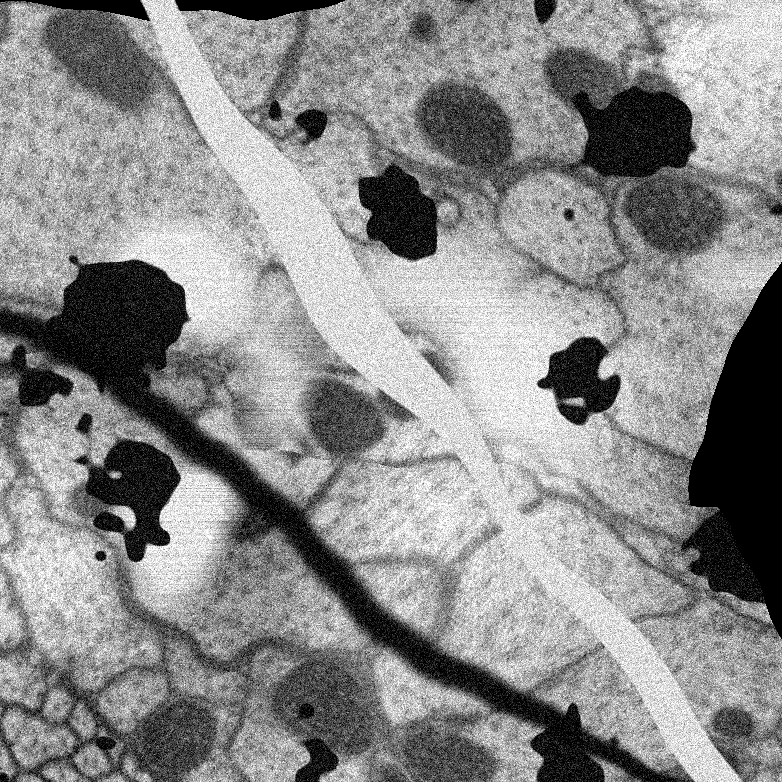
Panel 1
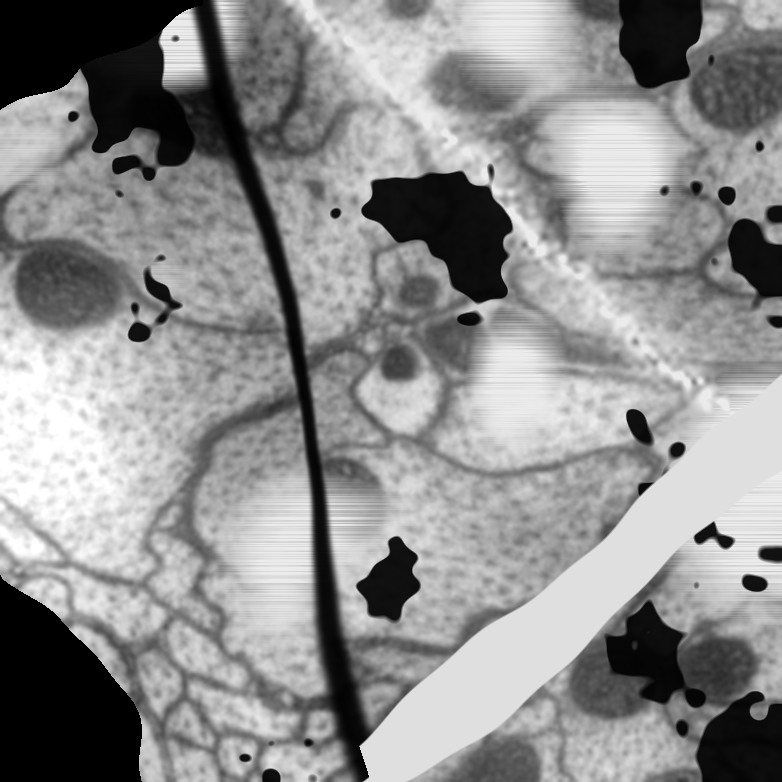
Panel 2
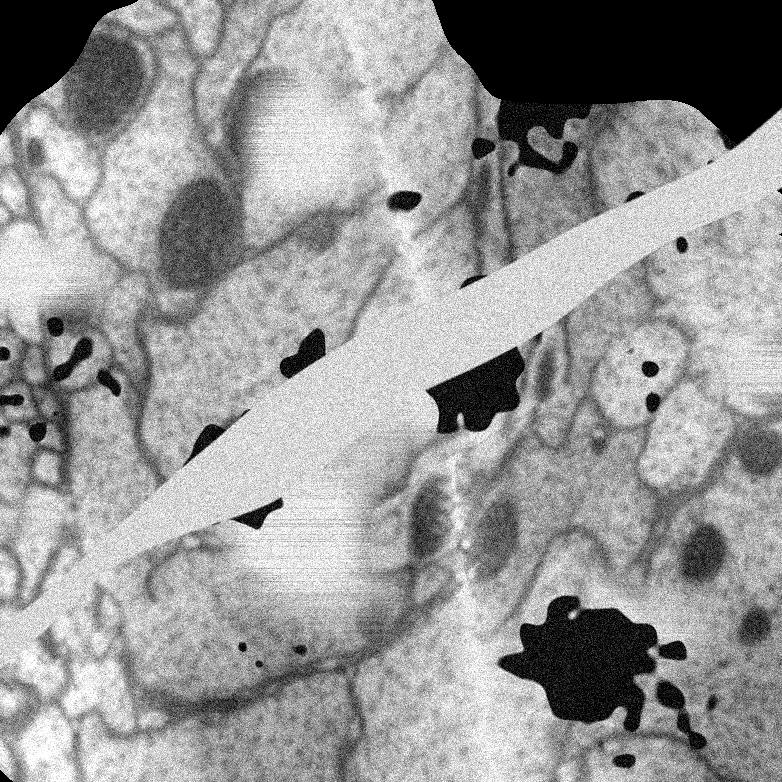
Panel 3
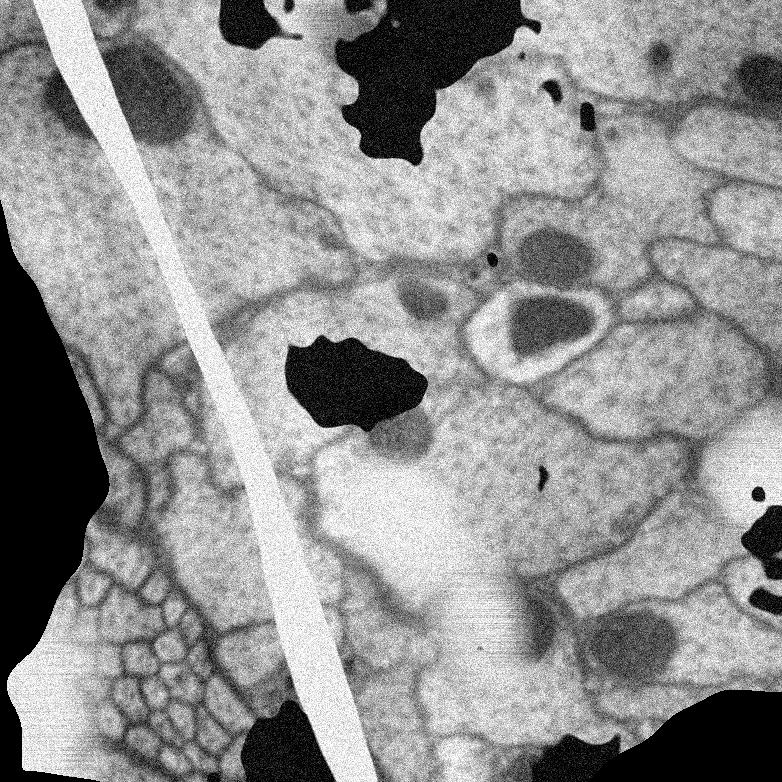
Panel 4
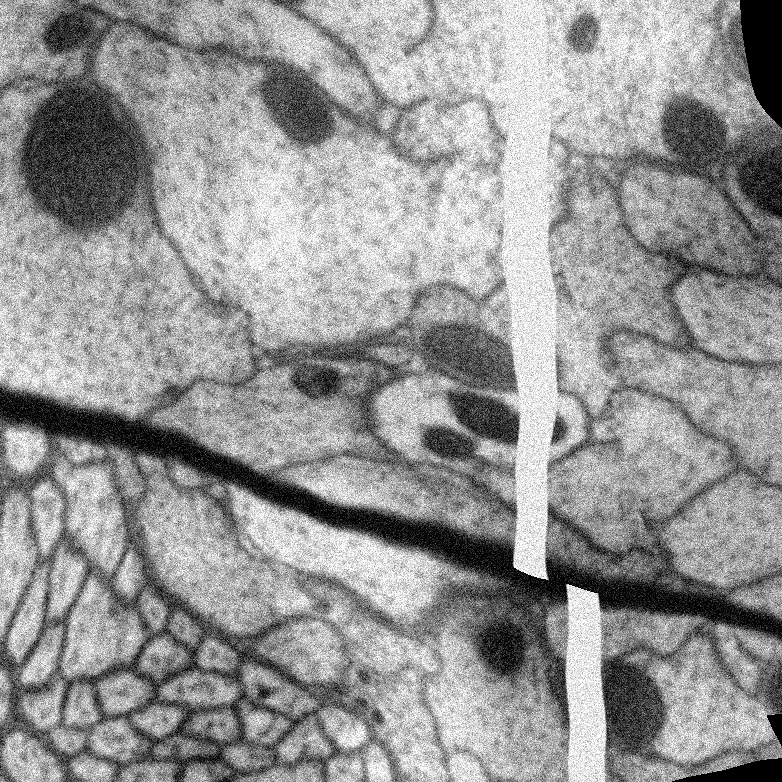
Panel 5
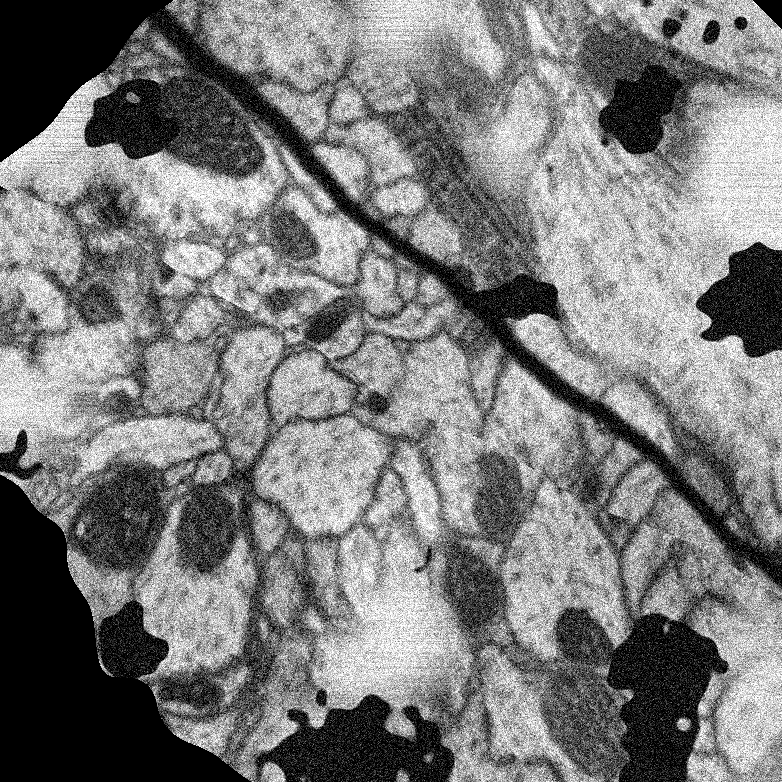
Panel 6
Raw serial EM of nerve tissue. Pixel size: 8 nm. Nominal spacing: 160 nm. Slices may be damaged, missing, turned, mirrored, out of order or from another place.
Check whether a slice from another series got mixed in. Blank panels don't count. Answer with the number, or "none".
6

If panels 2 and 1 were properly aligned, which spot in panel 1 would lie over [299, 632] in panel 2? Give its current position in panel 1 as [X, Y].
[96, 582]

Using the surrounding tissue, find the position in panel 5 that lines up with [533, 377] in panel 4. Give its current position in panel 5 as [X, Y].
[434, 462]

